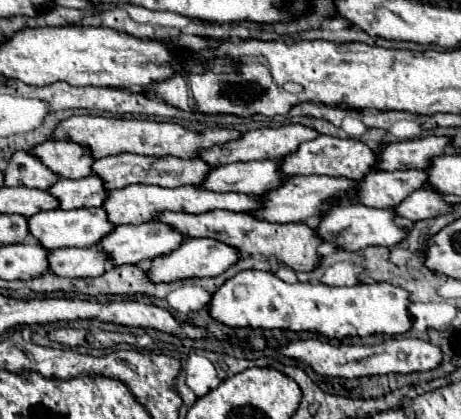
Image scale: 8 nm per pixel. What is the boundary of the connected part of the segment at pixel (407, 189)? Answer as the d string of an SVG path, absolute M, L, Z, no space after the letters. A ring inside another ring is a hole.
M396 170L396 172L372 172L372 176L364 176L364 196L360 196L360 200L352 200L352 202L362 202L366 206L372 208L396 208L408 194L412 194L414 190L426 188L428 186L428 174L424 170Z

